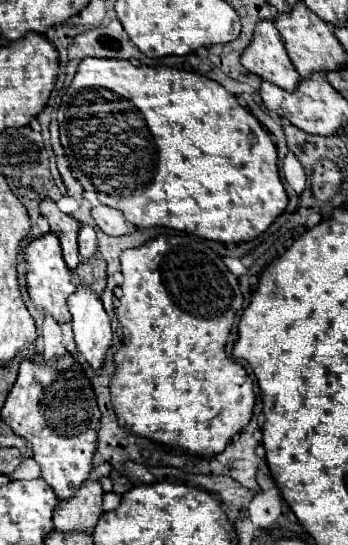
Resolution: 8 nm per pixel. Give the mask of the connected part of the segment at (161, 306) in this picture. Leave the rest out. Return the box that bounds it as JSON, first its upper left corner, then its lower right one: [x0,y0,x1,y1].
[109,234,255,458]

